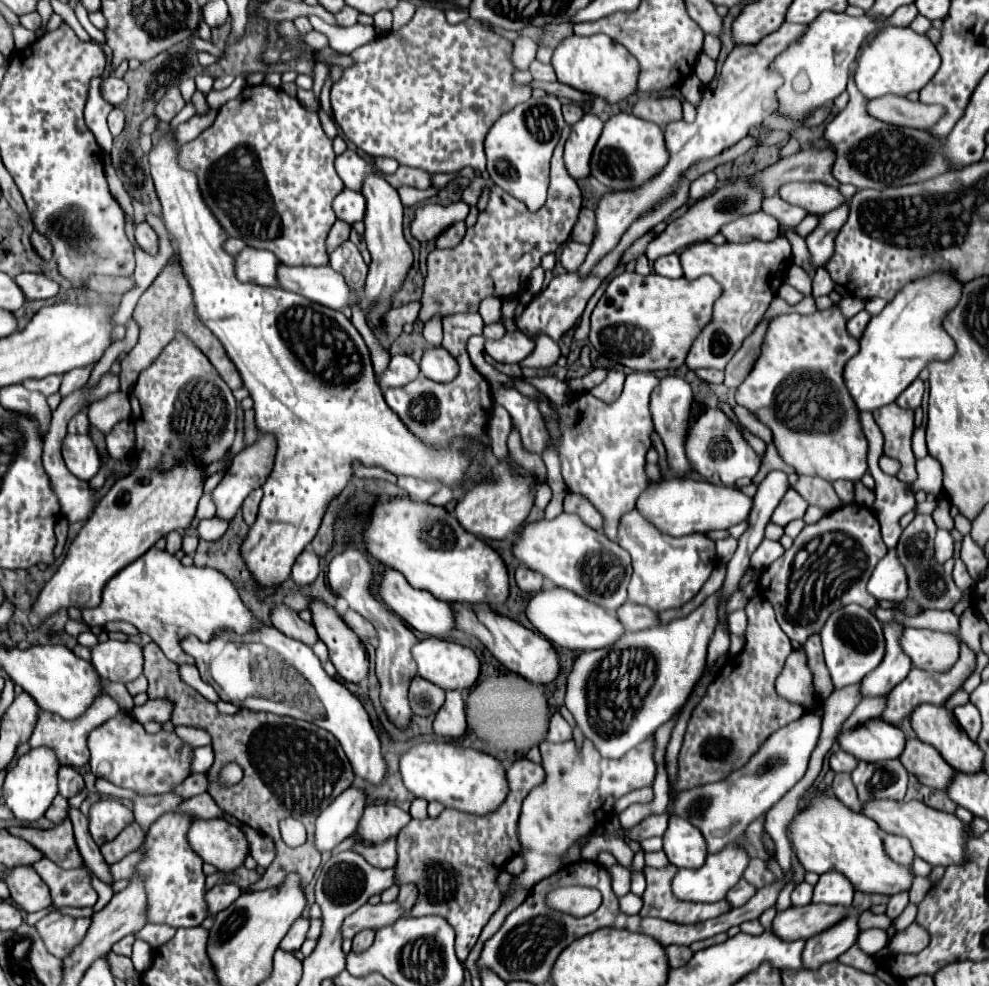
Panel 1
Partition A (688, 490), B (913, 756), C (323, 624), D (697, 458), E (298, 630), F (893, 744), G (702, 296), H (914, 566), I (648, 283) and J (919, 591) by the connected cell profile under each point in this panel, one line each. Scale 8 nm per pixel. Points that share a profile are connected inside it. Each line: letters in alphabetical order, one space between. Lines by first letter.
A
B
C
D
E
F
G I
H J

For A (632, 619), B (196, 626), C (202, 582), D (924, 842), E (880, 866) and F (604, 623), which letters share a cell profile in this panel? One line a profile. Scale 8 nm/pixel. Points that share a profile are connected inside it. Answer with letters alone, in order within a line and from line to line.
A
B C
D
E
F

